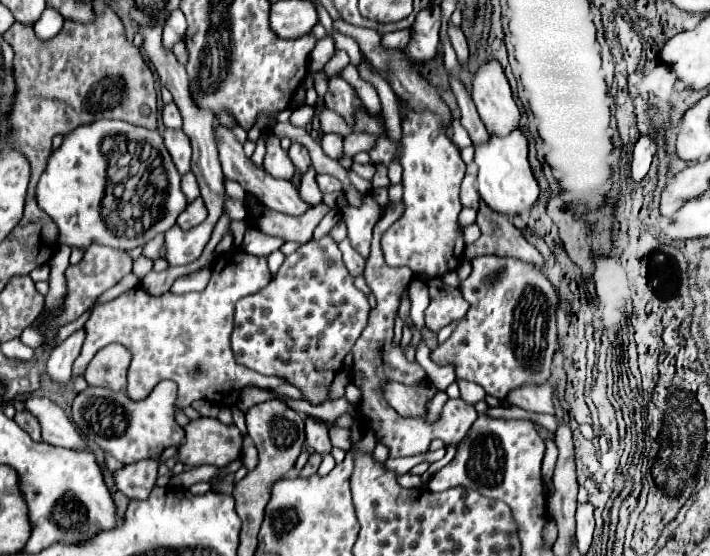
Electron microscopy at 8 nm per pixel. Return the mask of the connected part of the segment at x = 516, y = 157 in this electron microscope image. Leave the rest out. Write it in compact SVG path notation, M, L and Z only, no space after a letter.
M519 127L505 137L489 135L489 141L475 145L473 161L477 165L477 191L491 209L513 217L533 207L539 197L539 185L527 161L527 137Z

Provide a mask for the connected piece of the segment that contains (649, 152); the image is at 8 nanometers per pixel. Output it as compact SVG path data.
M647 135L639 137L639 141L633 147L633 155L631 155L631 173L629 173L629 177L631 177L633 183L639 183L649 173L653 155L655 155L653 139L647 137Z

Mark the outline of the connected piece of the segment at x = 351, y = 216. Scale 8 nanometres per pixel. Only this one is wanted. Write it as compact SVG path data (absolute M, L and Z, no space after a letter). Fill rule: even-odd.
M367 193L367 195L363 195L359 207L347 205L339 213L347 225L347 239L351 241L355 251L359 251L367 259L369 245L371 245L371 231L381 217L379 203L373 199L371 193Z

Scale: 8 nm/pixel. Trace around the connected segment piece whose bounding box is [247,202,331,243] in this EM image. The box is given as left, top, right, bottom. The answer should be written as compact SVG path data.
M322 202L307 210L302 216L292 217L271 211L261 203L247 205L249 217L255 221L253 225L257 229L261 229L267 235L275 235L285 241L297 241L297 243L307 243L313 235L313 229L330 210Z

